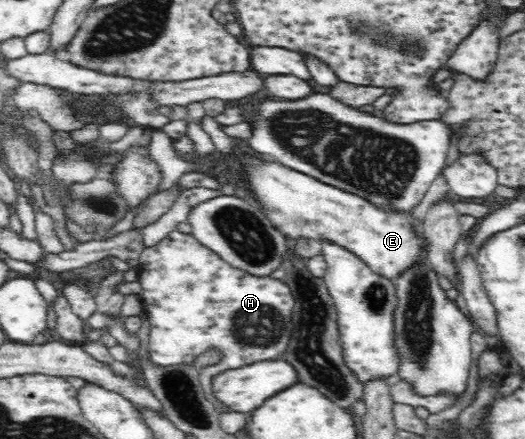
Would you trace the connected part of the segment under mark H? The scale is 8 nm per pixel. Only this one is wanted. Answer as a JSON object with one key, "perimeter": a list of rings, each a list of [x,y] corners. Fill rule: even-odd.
{"perimeter":[[[172,231],[158,244],[145,247],[139,257],[140,304],[146,310],[150,322],[149,357],[152,365],[169,367],[174,364],[190,364],[194,358],[206,350],[220,350],[226,358],[222,358],[220,366],[204,368],[199,374],[205,396],[220,413],[231,412],[212,395],[212,381],[219,373],[237,369],[253,362],[272,360],[280,357],[287,349],[292,334],[292,311],[294,297],[290,286],[284,279],[258,277],[238,270],[224,262],[218,254],[200,244],[192,233]]]}

